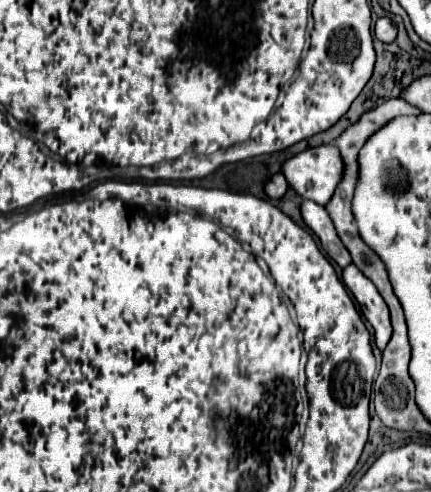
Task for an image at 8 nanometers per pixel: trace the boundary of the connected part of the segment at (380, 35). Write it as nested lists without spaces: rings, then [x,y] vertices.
[[[381,17],[375,23],[375,35],[383,43],[393,43],[395,37],[397,37],[397,27],[395,27],[395,23],[389,17]]]

